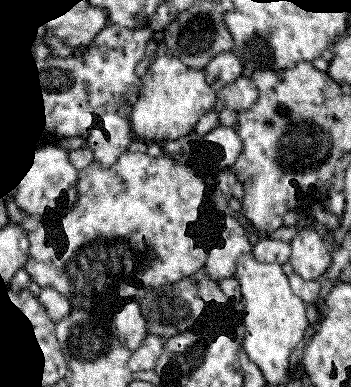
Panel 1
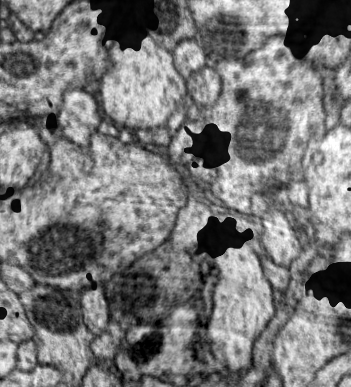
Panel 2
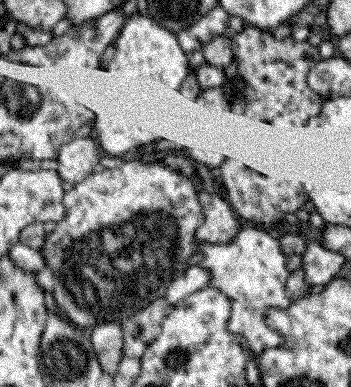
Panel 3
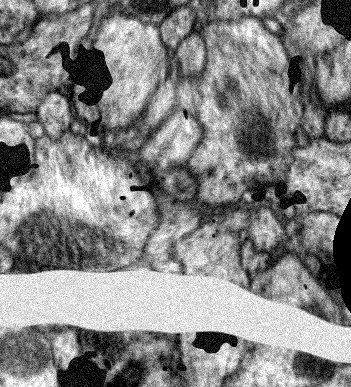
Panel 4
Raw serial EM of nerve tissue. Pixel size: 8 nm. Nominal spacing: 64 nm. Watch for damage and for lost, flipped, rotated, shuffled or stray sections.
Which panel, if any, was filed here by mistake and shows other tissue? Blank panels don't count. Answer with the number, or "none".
none

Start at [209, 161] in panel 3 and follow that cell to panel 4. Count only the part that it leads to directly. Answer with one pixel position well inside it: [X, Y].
[173, 143]

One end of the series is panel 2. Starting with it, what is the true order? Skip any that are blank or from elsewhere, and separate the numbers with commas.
2, 1, 4, 3

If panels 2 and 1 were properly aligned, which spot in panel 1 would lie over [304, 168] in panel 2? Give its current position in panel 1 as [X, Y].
[348, 177]

